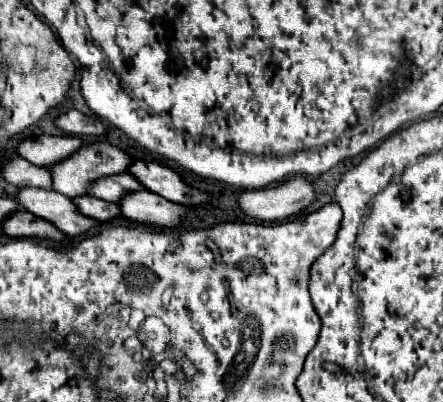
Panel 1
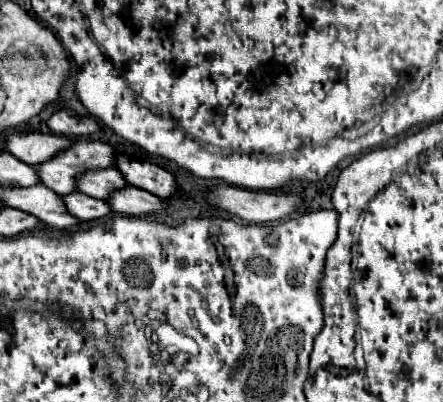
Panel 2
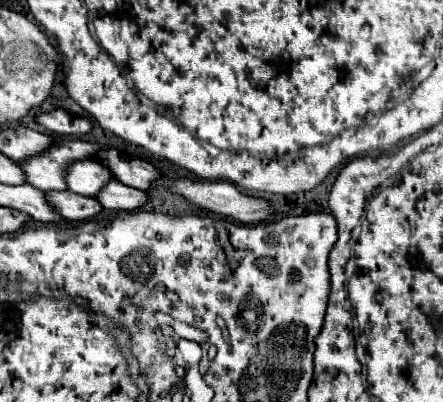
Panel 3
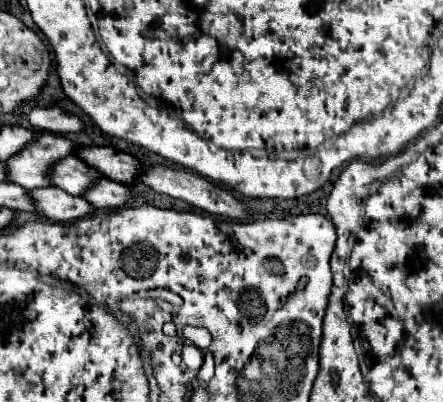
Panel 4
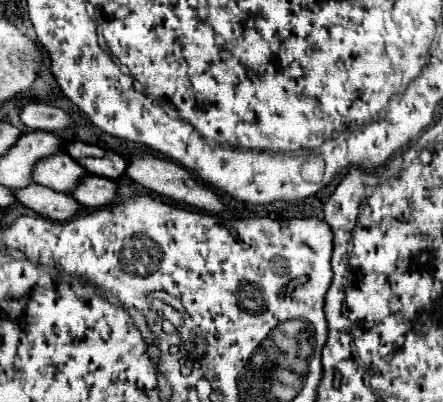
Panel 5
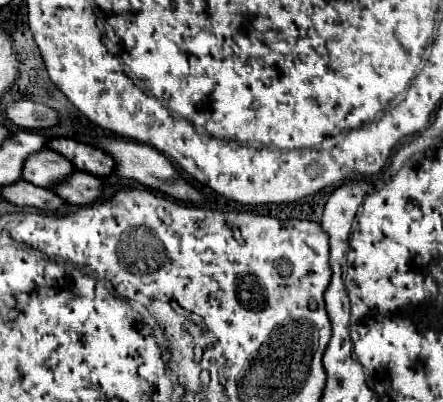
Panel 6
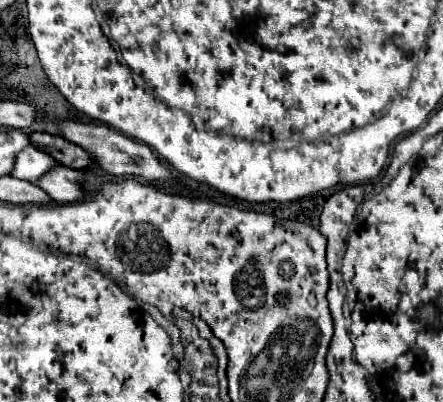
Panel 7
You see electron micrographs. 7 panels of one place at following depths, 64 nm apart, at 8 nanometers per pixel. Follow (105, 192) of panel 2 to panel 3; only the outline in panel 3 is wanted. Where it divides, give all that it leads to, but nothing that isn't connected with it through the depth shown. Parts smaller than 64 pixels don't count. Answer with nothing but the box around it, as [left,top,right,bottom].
[68,162,112,196]

